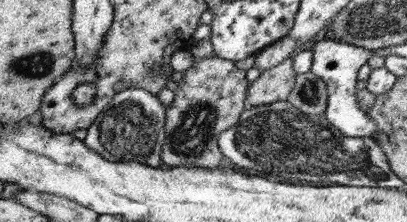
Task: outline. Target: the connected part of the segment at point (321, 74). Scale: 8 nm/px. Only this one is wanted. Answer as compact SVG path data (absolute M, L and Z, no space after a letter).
M325 37L312 45L310 49L311 66L309 72L325 83L327 91L325 118L346 137L368 137L375 130L376 124L368 117L367 112L360 110L356 102L355 86L358 81L357 71L366 64L371 50L342 43L332 37Z

